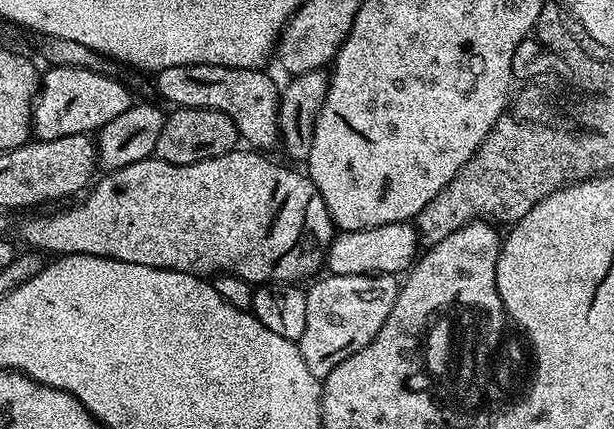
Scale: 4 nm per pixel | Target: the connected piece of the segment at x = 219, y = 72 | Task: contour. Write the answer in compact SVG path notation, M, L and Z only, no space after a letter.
M198 62L194 66L180 66L179 68L163 68L156 71L157 90L170 102L170 107L180 108L207 108L208 110L221 110L235 124L242 143L256 148L261 152L269 152L272 146L279 142L277 133L277 99L279 97L278 83L273 83L263 72L264 69L248 70L247 68L227 68L224 64L212 62Z

